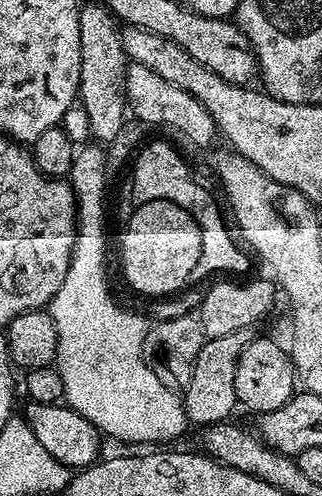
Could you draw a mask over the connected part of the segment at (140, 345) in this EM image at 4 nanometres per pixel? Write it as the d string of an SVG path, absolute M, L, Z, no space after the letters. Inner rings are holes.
M89 142L76 148L70 173L77 206L76 245L72 251L70 270L50 305L59 336L54 366L62 374L67 407L87 416L105 437L113 436L124 444L164 446L167 440L182 435L190 421L184 412L183 399L173 389L166 387L144 360L144 339L150 327L149 321L144 321L136 312L119 308L108 293L108 280L104 277L104 199L108 196L110 184L106 174L107 161L108 153L99 143Z

